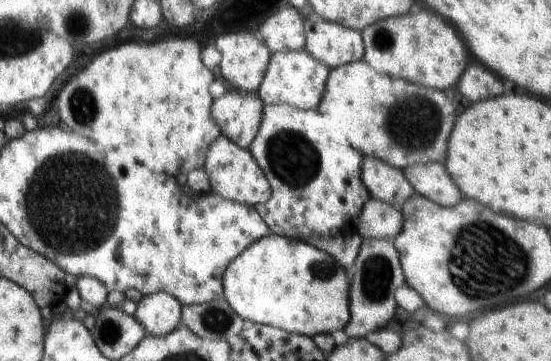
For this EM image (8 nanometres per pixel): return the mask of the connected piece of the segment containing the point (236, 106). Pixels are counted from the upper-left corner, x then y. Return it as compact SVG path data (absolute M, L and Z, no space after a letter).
M239 90L235 92L227 91L222 97L213 100L212 118L220 129L221 135L230 139L240 148L248 150L257 135L262 118L263 106L262 100L257 95L253 98L246 92Z

